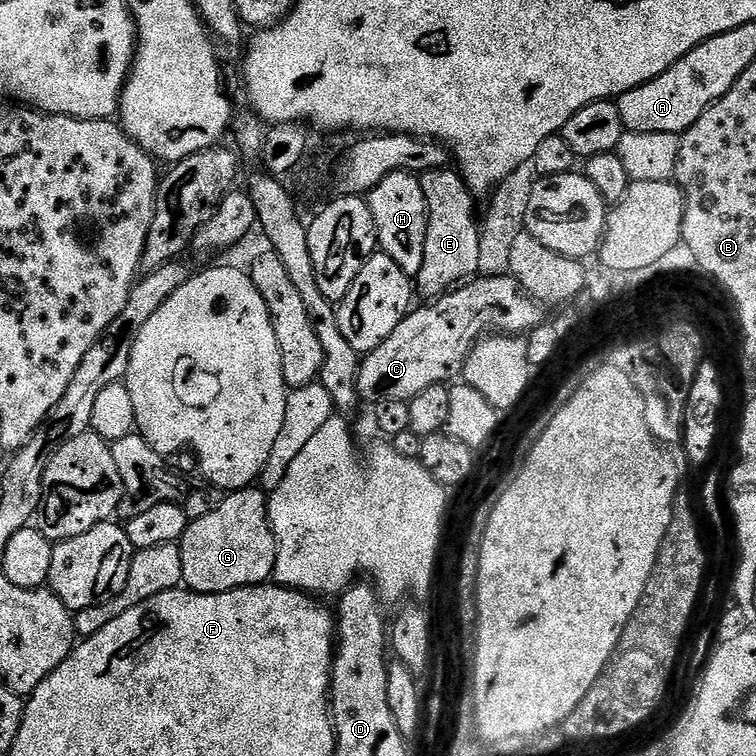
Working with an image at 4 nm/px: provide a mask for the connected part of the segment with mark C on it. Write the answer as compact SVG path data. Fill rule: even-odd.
M511 274L477 275L445 292L443 296L435 297L434 302L425 304L428 304L425 308L417 307L409 311L408 316L398 322L398 326L394 326L394 334L390 334L386 342L382 342L361 359L358 374L358 394L361 401L369 400L369 405L374 406L379 400L413 400L430 386L455 381L463 373L472 345L489 330L496 329L504 334L527 334L546 320L546 316L540 313L541 305L520 287L520 283Z

